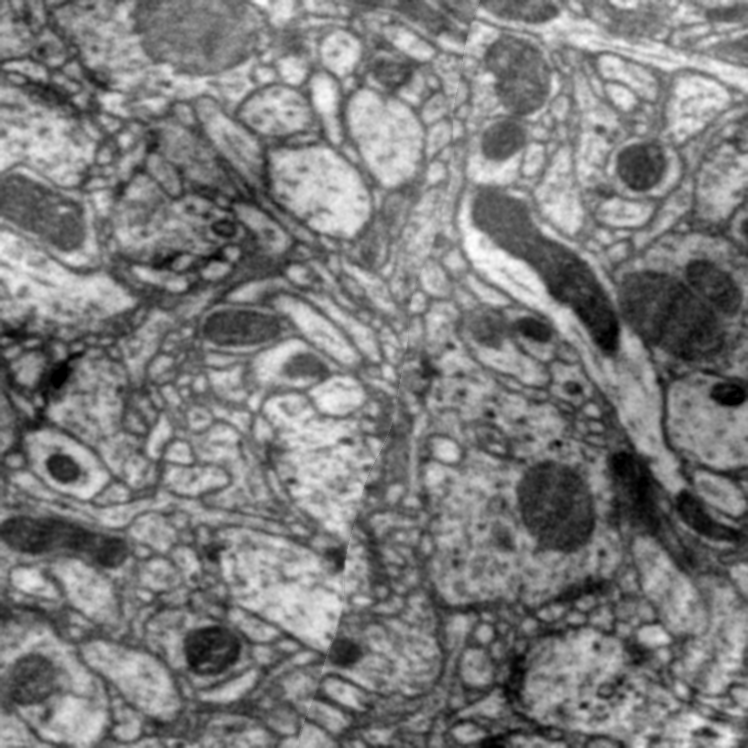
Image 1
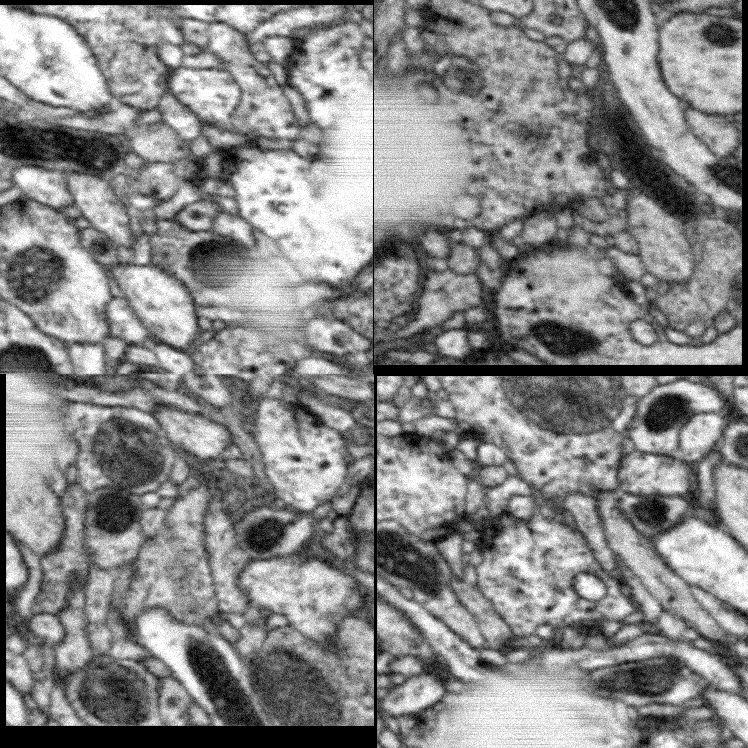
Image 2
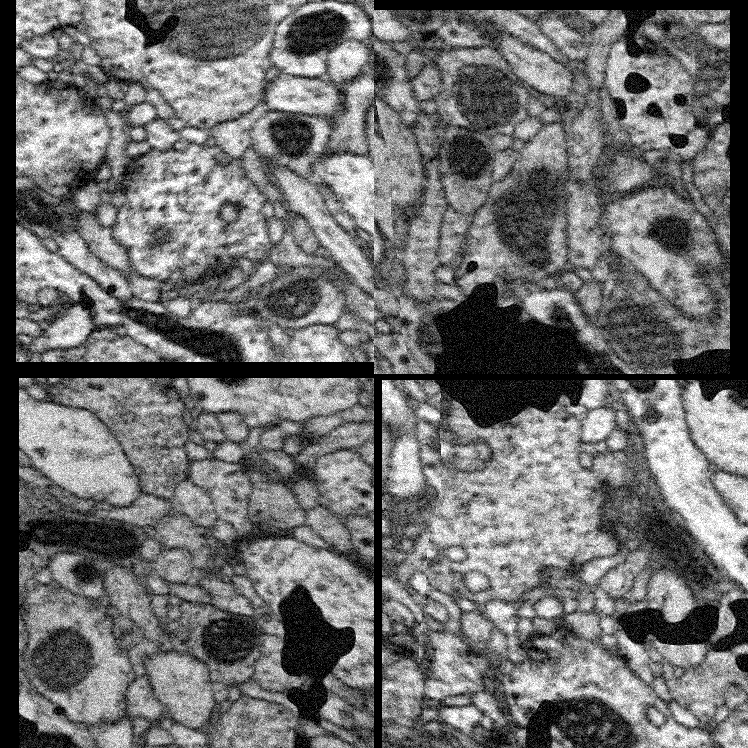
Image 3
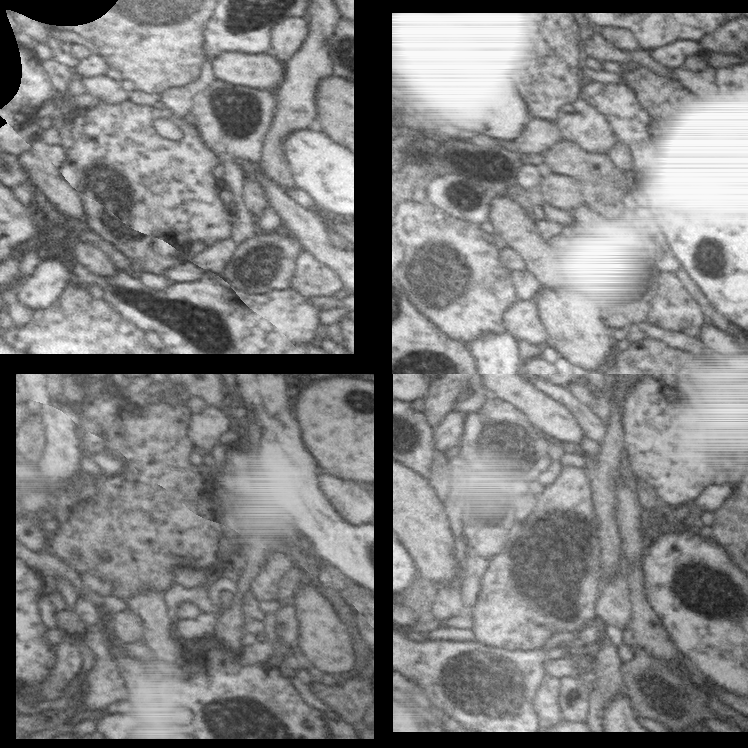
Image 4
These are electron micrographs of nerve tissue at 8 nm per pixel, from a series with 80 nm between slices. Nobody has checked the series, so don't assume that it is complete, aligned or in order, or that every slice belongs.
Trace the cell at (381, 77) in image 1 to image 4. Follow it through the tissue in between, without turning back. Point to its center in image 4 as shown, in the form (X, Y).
(397, 431)

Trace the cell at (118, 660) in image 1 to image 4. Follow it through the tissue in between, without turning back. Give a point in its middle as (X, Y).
(576, 328)

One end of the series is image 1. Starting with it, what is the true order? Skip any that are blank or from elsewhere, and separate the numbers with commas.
1, 2, 3, 4

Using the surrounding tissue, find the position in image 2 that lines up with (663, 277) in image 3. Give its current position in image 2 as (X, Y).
(317, 637)

